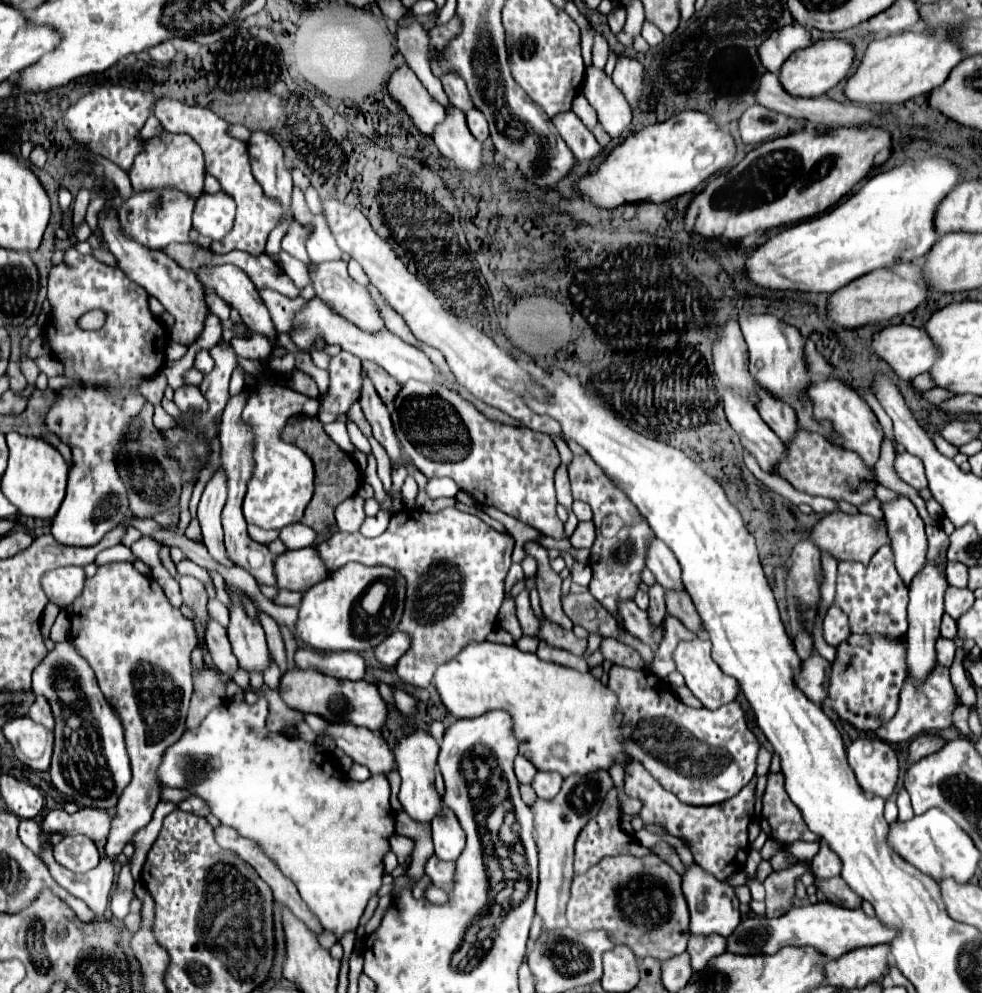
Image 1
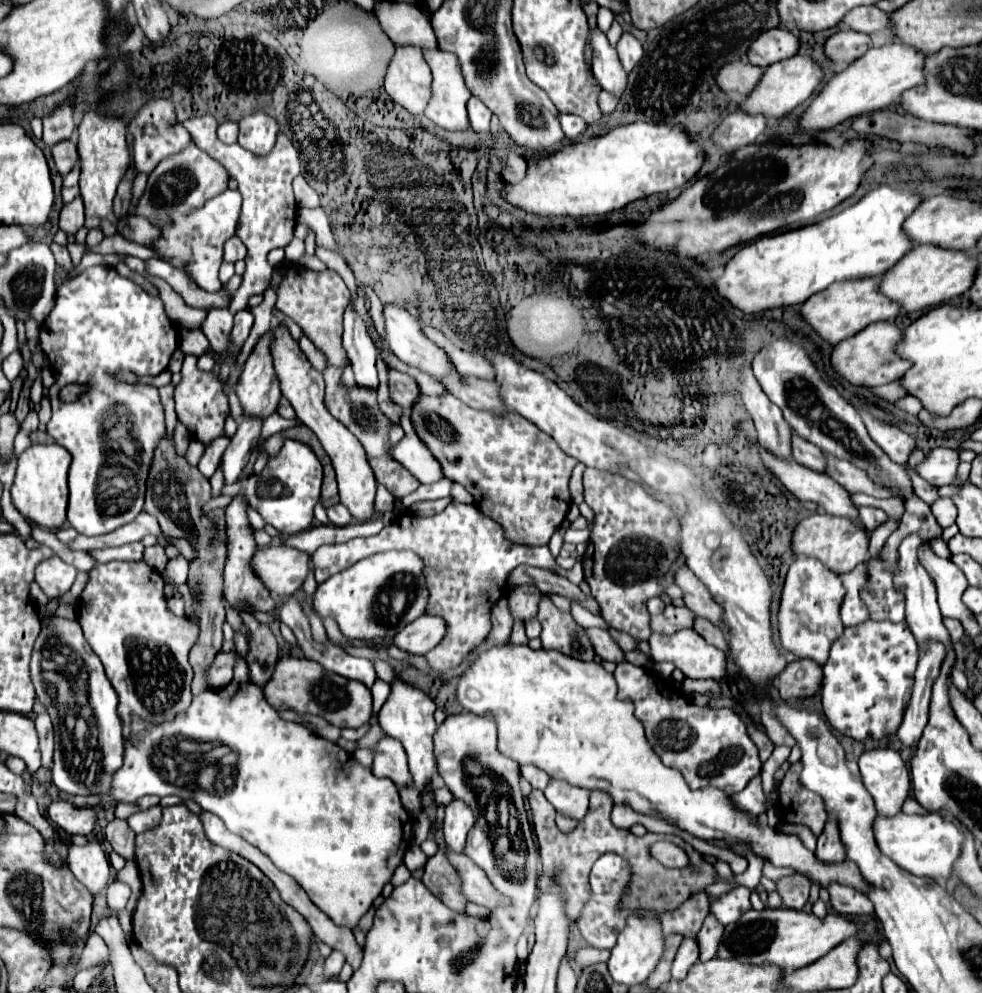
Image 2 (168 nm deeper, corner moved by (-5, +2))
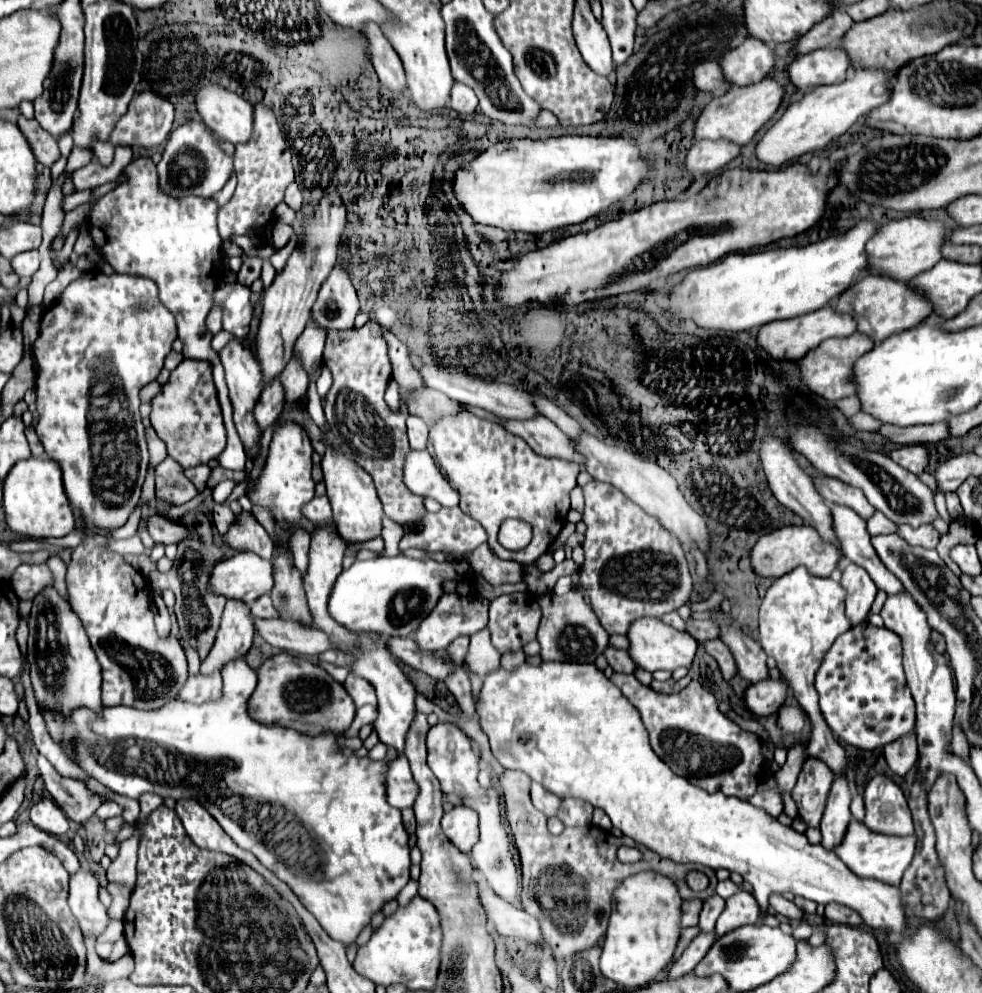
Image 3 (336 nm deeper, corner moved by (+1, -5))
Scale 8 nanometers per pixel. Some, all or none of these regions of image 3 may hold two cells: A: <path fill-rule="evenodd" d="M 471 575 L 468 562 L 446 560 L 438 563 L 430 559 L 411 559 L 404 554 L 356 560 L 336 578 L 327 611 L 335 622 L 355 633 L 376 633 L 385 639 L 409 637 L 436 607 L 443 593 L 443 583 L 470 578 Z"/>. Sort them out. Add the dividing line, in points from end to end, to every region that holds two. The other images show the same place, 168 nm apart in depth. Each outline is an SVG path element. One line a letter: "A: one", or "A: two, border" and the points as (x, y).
A: one

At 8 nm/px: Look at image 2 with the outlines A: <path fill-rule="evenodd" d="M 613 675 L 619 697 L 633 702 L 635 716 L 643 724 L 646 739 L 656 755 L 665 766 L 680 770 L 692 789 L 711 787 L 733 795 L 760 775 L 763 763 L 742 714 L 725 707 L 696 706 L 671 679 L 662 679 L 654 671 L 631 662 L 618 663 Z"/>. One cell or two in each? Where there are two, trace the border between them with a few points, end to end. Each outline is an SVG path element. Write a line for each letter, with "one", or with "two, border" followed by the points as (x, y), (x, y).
A: one

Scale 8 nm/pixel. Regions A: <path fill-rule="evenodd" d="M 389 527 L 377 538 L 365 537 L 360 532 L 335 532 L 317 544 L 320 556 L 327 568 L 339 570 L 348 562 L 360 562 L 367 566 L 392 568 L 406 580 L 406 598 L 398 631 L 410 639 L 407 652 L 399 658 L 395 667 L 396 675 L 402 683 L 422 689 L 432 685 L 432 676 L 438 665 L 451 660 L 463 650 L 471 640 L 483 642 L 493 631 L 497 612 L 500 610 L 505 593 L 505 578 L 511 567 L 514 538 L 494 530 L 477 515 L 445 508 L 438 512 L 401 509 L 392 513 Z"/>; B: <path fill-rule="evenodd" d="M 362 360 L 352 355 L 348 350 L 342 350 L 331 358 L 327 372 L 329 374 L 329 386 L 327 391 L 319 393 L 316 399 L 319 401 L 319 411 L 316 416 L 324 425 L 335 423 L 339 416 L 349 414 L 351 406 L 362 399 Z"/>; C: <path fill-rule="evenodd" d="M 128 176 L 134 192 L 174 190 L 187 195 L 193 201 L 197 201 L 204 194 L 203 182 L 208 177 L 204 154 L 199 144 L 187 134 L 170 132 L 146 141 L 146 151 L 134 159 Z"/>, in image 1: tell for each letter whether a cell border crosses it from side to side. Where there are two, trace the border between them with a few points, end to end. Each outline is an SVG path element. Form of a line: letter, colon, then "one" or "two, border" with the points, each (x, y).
A: one
B: one
C: one

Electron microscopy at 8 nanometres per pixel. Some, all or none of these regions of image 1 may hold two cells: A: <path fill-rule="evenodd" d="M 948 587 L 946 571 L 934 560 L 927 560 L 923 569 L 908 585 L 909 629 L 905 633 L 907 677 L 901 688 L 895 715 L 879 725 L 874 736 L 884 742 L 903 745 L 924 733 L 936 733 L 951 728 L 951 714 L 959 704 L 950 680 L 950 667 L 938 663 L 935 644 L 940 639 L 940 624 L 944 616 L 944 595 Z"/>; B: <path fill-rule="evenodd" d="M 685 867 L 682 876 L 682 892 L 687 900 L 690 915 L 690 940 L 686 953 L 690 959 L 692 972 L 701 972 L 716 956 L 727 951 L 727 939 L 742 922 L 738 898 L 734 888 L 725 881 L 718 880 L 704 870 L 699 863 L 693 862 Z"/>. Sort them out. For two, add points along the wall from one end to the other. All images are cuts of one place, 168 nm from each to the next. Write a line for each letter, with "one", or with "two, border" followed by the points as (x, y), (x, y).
A: two, border (937, 663), (920, 679), (909, 672)
B: two, border (691, 936), (717, 934), (725, 938)

